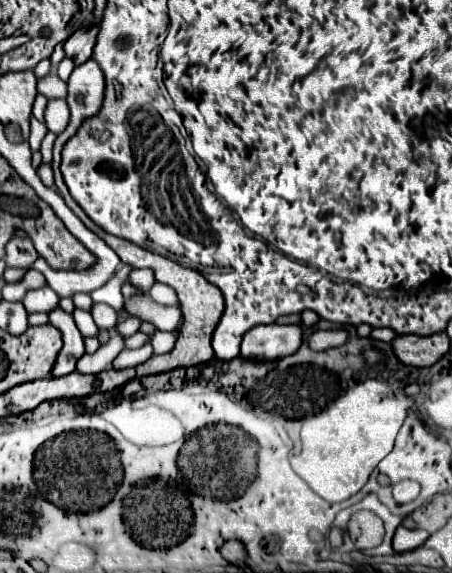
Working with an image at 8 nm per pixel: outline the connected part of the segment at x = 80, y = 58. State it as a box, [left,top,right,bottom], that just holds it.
[64,25,98,65]

